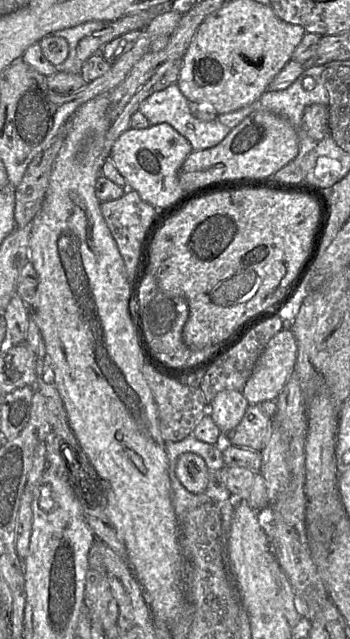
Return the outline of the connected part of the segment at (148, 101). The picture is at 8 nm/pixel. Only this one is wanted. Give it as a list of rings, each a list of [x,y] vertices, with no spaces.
[[[171,84],[164,90],[155,92],[146,98],[139,106],[139,111],[148,119],[150,125],[160,123],[170,124],[191,144],[192,149],[204,150],[218,145],[230,132],[230,128],[222,124],[218,117],[209,122],[198,120],[189,108],[189,100],[181,93],[177,84]]]

